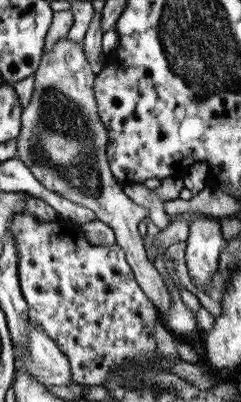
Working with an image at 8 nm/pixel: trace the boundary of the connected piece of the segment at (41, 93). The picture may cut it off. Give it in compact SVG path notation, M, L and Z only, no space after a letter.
M67 38L61 39L53 50L43 53L33 76L35 89L29 105L22 112L21 131L16 138L16 157L49 191L92 209L97 219L113 229L117 244L133 268L135 280L155 304L158 317L167 325L170 293L161 274L149 262L144 241L137 230L139 223L143 223L142 219L147 216L147 211L125 194L123 185L111 172L106 154L108 133L94 97L96 75L85 58L83 45L72 43Z

